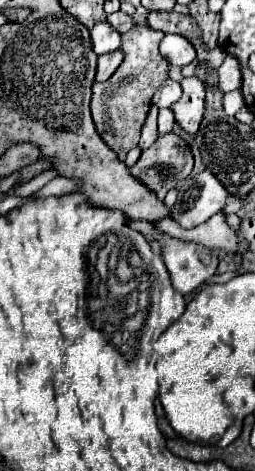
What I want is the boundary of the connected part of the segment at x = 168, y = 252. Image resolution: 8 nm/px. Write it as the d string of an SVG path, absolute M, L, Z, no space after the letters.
M130 221L130 227L140 231L146 239L154 239L158 241L158 245L162 245L162 259L166 263L166 269L170 273L170 281L172 281L172 287L186 295L186 293L192 293L196 287L200 287L204 281L208 281L214 273L216 273L216 267L218 267L218 257L206 249L204 245L198 245L198 243L186 243L182 239L176 239L176 237L170 237L168 233L162 233L154 227L154 223L146 223L146 221Z

